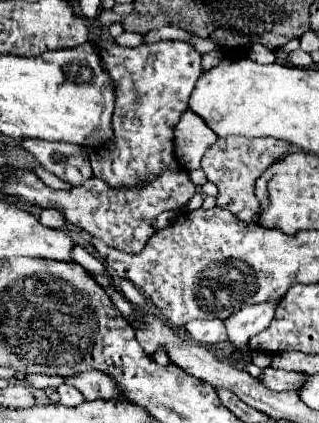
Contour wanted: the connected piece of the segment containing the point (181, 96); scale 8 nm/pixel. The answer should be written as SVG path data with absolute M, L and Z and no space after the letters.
M98 38L98 54L102 68L114 80L116 102L112 114L112 132L114 136L106 146L86 148L90 152L92 174L104 180L108 186L146 186L150 178L158 178L158 174L166 170L182 170L174 156L174 126L178 124L182 112L188 110L188 98L194 90L198 74L202 72L200 52L190 42L184 40L162 40L156 44L140 44L136 48L124 48L112 42L110 38Z

